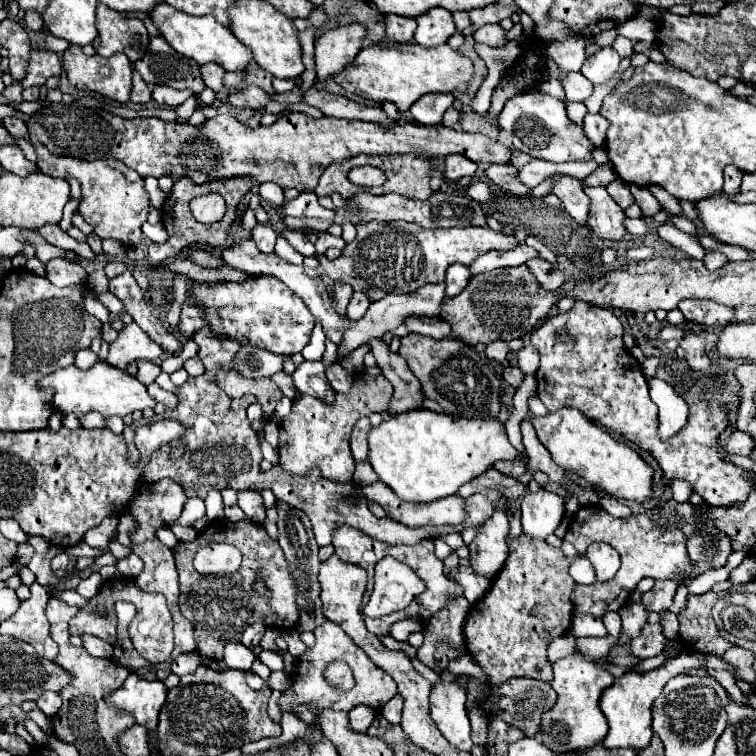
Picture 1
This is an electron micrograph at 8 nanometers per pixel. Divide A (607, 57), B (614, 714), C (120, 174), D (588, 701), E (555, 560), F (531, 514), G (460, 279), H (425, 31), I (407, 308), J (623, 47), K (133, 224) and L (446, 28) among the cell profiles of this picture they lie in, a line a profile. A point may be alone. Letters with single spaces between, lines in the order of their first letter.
A
B
C K
D
E
F
G
H L
I
J

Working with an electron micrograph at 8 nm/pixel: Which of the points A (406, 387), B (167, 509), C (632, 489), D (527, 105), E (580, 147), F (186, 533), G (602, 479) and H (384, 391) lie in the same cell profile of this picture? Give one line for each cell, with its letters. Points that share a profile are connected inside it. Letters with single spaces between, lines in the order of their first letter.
A
B
C G
D E
F
H

